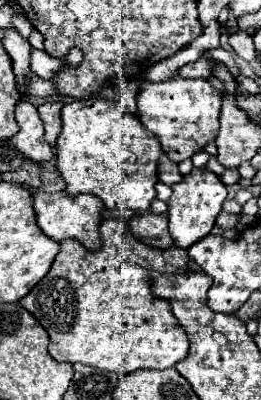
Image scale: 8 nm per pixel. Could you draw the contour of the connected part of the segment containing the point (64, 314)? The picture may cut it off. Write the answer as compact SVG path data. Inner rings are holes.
M106 219L100 225L102 247L100 251L86 251L78 241L62 241L60 253L56 255L52 269L46 277L18 303L28 309L38 323L48 331L50 345L48 351L56 361L84 363L104 371L114 371L118 375L128 375L136 369L168 369L188 355L188 339L178 325L170 305L164 299L154 297L149 271L158 273L186 273L190 257L186 249L174 247L158 251L144 245L128 231L126 223Z

